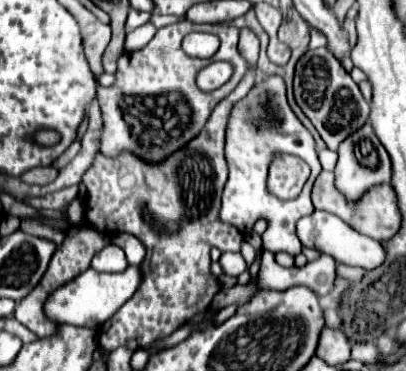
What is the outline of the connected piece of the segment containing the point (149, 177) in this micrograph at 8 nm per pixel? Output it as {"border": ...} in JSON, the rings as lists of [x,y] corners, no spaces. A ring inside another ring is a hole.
{"border":[[[245,77],[237,89],[223,99],[211,113],[205,129],[195,137],[185,151],[177,151],[171,155],[171,159],[165,159],[159,165],[149,165],[137,159],[131,153],[121,153],[117,159],[109,159],[105,155],[97,155],[95,165],[83,175],[83,183],[87,187],[87,221],[95,223],[99,231],[105,233],[131,233],[137,239],[143,241],[147,247],[147,257],[141,263],[143,267],[143,283],[137,289],[137,293],[123,303],[123,307],[99,329],[99,345],[111,353],[117,347],[127,347],[129,351],[145,349],[151,355],[159,349],[153,345],[155,341],[169,337],[173,331],[189,323],[195,315],[203,315],[211,303],[213,297],[221,291],[219,279],[211,273],[211,247],[217,247],[219,251],[241,251],[241,243],[245,241],[245,234],[233,225],[223,225],[217,219],[217,211],[221,207],[221,189],[227,181],[227,159],[225,159],[225,133],[227,123],[231,115],[231,107],[251,91],[255,85],[255,77]]]}

